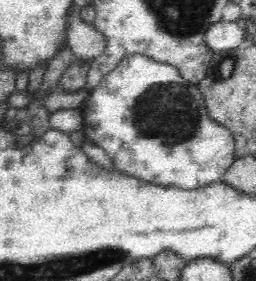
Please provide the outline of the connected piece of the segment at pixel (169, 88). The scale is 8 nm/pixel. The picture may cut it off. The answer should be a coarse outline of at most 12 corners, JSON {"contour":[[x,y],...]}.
{"contour":[[123,59],[82,104],[119,171],[205,187],[233,133],[175,67]]}

